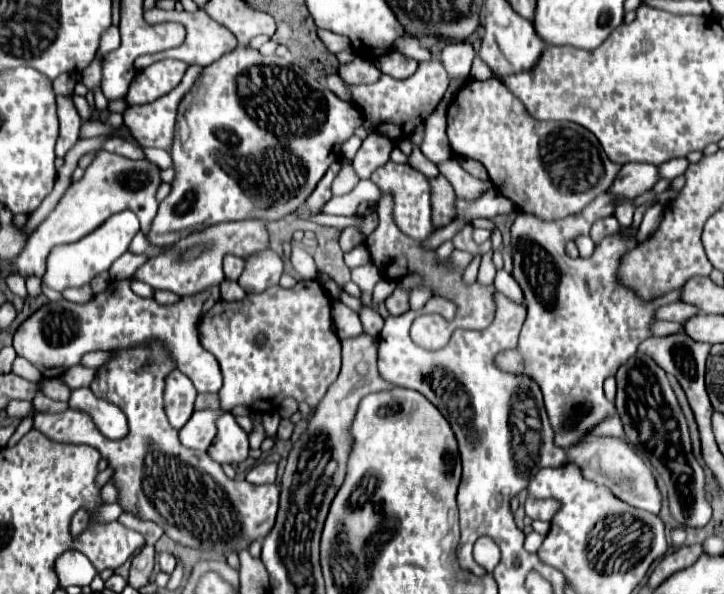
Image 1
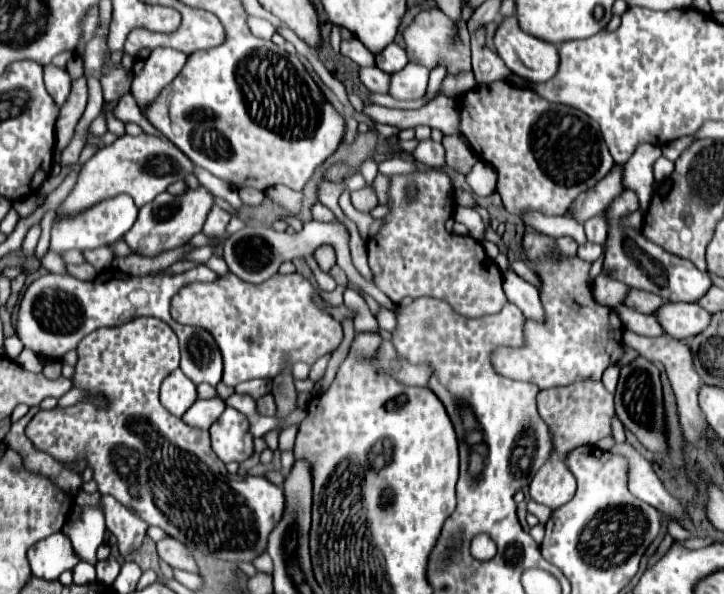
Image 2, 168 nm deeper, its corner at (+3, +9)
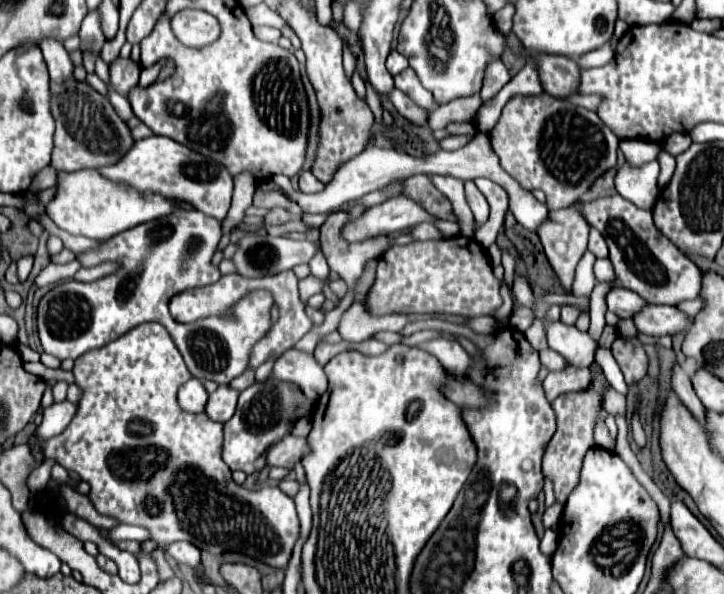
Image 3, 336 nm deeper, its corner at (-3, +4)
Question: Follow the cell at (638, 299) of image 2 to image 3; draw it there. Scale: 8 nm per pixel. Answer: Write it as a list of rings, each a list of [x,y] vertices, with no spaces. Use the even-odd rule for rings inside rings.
[[[614,288],[610,290],[606,304],[608,304],[608,310],[618,314],[620,318],[634,318],[646,306],[646,300],[640,298],[640,294],[634,294],[626,288]]]

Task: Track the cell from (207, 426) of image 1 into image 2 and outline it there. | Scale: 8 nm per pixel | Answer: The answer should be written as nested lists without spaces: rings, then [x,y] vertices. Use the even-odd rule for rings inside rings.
[[[212,397],[212,399],[198,399],[186,413],[184,413],[184,421],[192,427],[198,429],[208,429],[226,409],[226,403],[220,397]]]

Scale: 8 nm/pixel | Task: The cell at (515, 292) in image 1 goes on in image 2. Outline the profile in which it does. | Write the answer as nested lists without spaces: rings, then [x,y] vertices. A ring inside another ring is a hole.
[[[512,269],[504,273],[504,293],[510,303],[514,303],[526,319],[544,321],[544,309],[540,305],[540,293],[534,285],[518,277]]]

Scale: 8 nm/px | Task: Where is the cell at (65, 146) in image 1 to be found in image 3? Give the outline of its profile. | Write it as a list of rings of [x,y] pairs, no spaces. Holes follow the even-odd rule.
[[[40,42],[40,50],[44,54],[44,60],[46,60],[48,72],[50,72],[50,80],[54,84],[62,84],[68,78],[72,78],[74,66],[72,66],[70,56],[64,50],[62,42]]]

